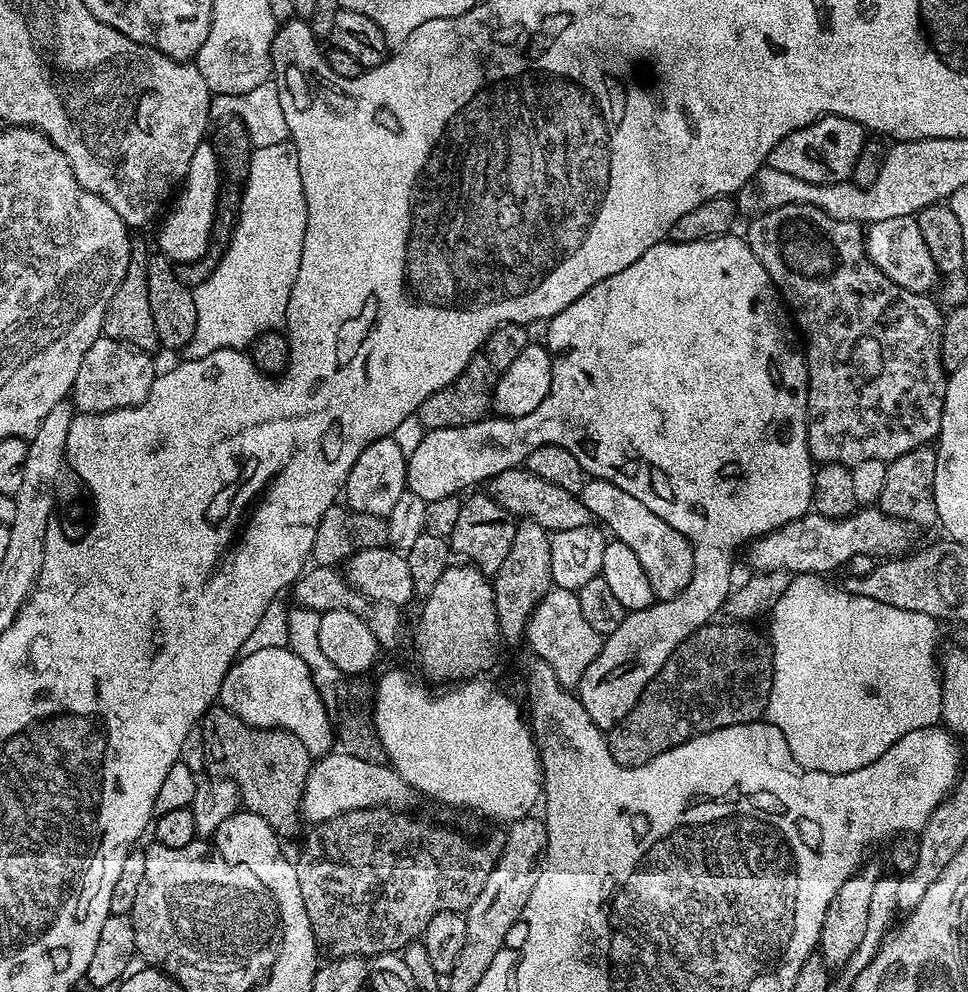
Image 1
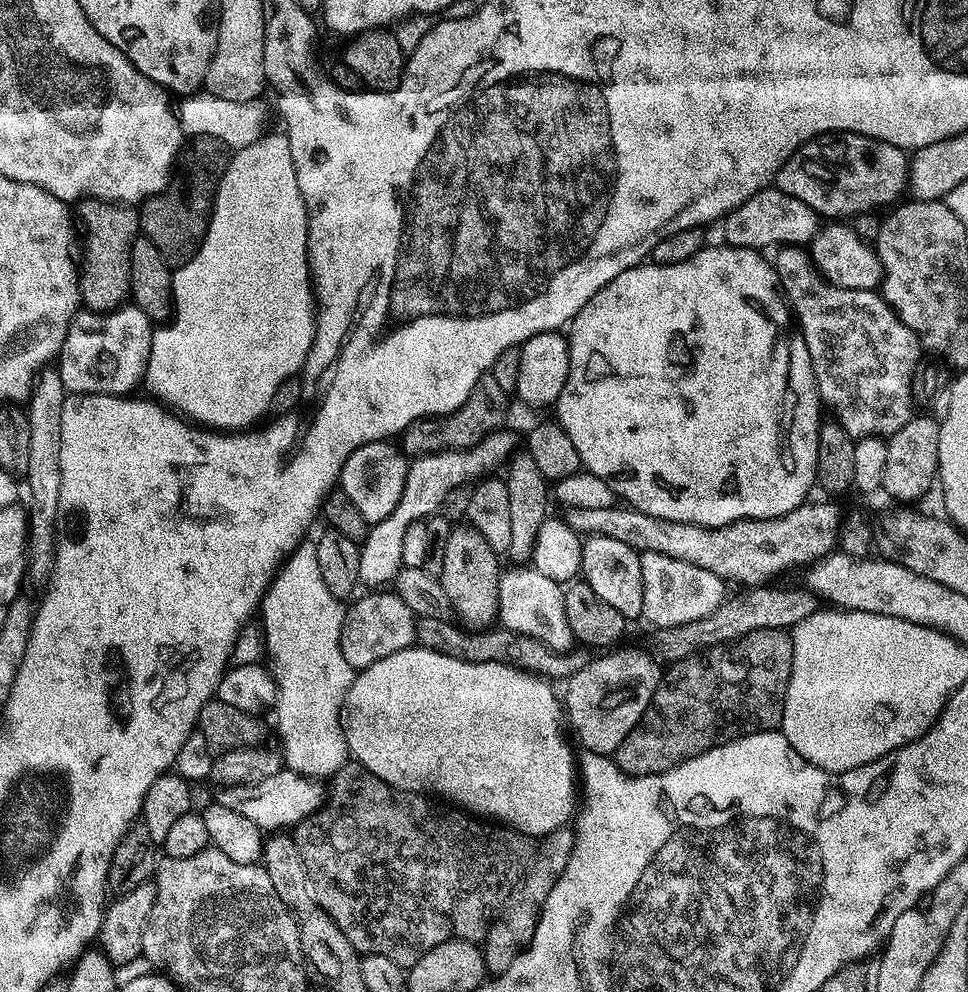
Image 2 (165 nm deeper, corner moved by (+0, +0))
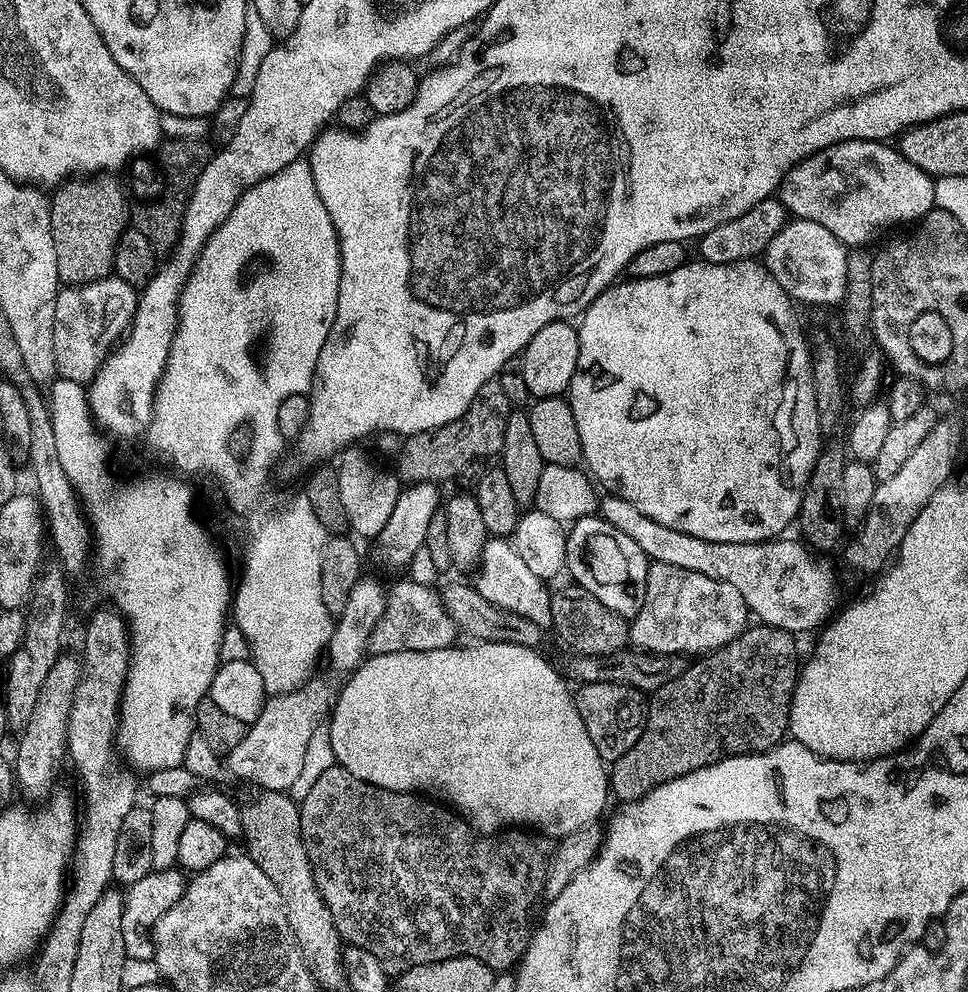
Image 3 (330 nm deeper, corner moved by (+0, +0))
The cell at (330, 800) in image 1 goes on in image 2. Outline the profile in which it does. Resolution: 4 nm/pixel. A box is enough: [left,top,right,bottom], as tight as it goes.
[215,770,326,830]

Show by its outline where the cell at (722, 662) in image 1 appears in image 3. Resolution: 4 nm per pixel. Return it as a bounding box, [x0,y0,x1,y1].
[611,622,798,802]

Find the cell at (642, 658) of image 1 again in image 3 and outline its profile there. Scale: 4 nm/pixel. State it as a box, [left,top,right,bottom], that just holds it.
[574,684,646,762]

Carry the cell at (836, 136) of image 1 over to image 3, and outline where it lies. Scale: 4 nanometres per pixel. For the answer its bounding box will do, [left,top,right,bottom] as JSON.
[778,140,936,250]

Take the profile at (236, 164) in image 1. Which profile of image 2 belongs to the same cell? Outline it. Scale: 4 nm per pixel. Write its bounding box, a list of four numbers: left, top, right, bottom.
[140,136,229,266]

